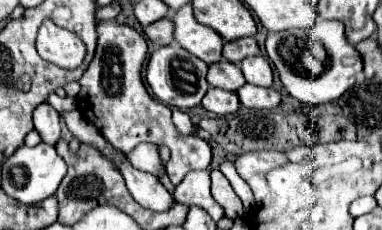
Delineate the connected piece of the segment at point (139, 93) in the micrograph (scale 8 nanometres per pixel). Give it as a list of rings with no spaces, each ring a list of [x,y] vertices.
[[[116,21],[110,23],[96,23],[98,31],[98,47],[96,55],[82,75],[80,81],[80,93],[76,97],[76,105],[82,111],[82,115],[116,147],[120,153],[128,153],[132,147],[136,147],[142,141],[152,141],[154,145],[166,145],[170,149],[170,161],[168,161],[168,173],[170,181],[178,185],[188,171],[194,169],[208,169],[212,161],[212,149],[208,141],[200,137],[180,137],[174,123],[172,123],[172,111],[168,105],[152,99],[142,85],[142,63],[146,59],[146,41],[144,37],[128,27],[120,25]]]

